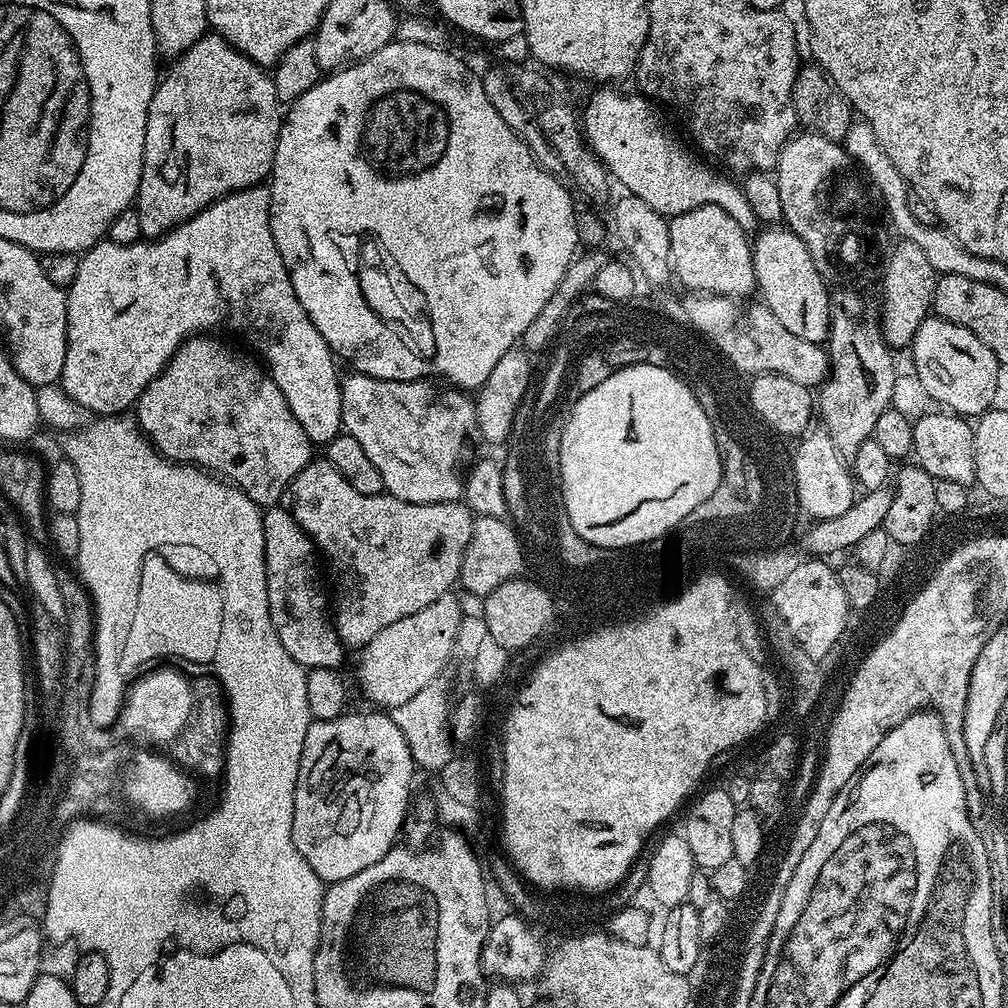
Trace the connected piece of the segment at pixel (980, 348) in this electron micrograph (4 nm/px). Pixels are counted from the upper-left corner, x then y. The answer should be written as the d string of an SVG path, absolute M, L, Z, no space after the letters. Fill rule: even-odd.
M930 314L918 326L910 345L912 352L912 364L916 367L916 376L924 387L924 392L932 400L937 400L937 405L943 406L953 414L959 414L965 418L979 418L989 411L997 403L996 391L1000 388L1000 372L1002 365L998 358L986 346L986 342L974 338L966 326L958 326L954 322L946 322L942 317Z

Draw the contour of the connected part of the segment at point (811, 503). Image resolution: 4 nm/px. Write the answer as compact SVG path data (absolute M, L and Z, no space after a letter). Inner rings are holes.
M823 430L812 431L805 431L799 437L800 445L796 452L794 448L791 453L799 511L804 516L812 516L813 521L838 518L838 514L846 514L846 510L850 510L852 501L858 495L858 488L845 457L838 454L830 434Z

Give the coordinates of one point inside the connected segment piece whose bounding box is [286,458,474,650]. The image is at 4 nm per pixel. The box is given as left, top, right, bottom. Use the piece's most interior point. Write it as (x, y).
(389, 558)

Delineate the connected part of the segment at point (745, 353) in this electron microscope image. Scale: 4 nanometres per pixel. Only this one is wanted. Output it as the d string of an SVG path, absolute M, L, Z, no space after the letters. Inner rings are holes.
M738 298L738 308L736 316L732 318L732 330L724 336L720 336L720 340L709 338L708 342L720 356L727 361L728 364L736 370L737 373L745 374L749 377L765 376L766 374L778 374L782 378L790 378L790 382L798 382L798 386L806 386L808 389L815 389L817 386L823 385L829 371L828 353L821 345L814 342L806 342L806 338L798 338L790 330L786 330L786 326L782 326L782 322L778 322L778 318L774 318L774 314L762 302L755 304L755 299Z

